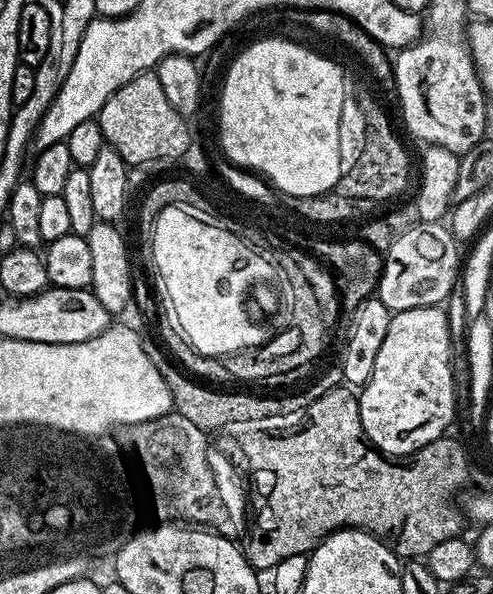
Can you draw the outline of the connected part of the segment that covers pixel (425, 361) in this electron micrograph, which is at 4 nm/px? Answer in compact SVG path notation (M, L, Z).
M443 306L406 309L393 314L390 329L382 340L382 349L374 357L374 373L370 373L358 395L358 410L362 429L368 442L385 455L409 455L422 445L441 438L444 431L457 418L456 390L452 378L452 338L448 332L448 312Z

